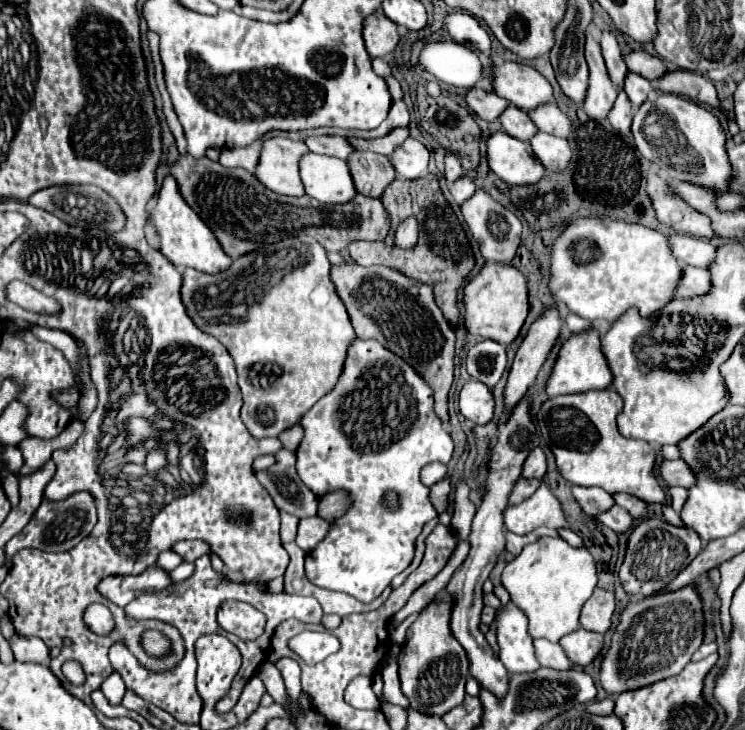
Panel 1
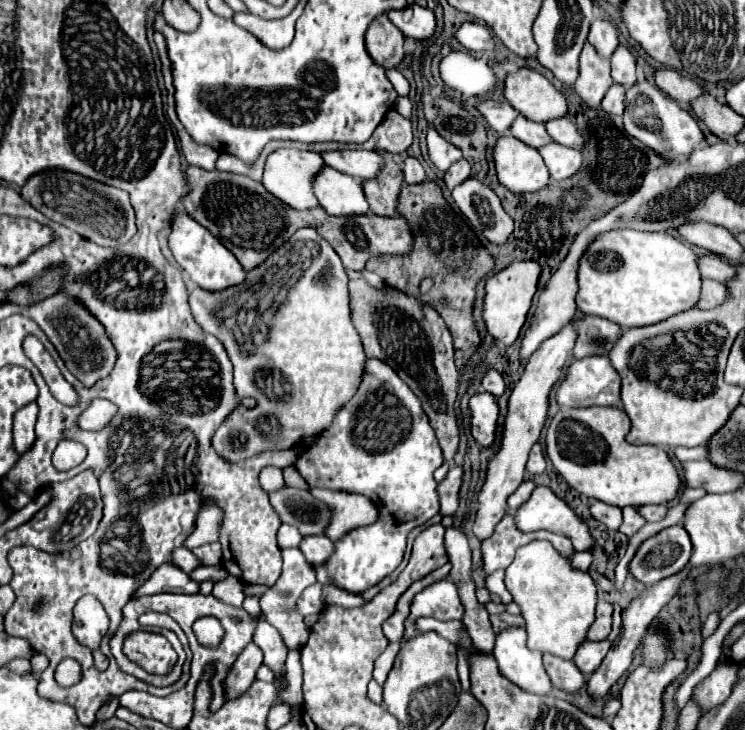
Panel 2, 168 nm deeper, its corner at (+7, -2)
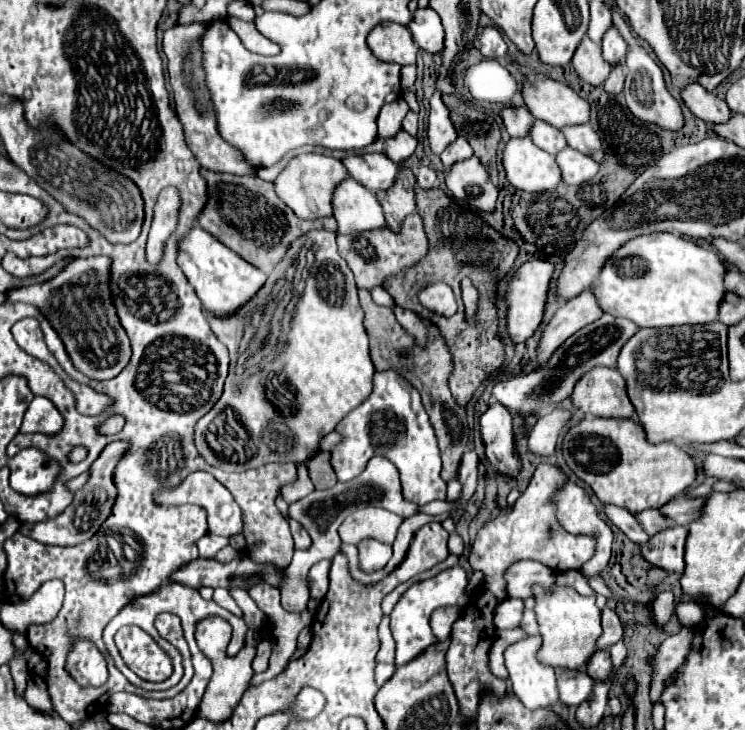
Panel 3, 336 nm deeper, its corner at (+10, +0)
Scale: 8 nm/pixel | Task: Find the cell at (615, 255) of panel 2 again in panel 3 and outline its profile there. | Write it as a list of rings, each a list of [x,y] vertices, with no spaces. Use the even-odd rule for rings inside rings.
[[[651,233],[623,243],[609,257],[593,287],[605,313],[631,319],[637,327],[673,327],[711,323],[723,301],[723,263],[713,263],[715,251],[671,233]]]

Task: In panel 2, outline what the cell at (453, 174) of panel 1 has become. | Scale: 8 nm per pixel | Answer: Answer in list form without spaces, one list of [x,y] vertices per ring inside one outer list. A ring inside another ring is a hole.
[[[432,125],[428,127],[428,155],[430,155],[430,161],[440,171],[446,171],[454,161],[458,161],[462,157],[460,149],[456,149],[456,145],[452,145],[444,137],[440,137],[440,133]]]

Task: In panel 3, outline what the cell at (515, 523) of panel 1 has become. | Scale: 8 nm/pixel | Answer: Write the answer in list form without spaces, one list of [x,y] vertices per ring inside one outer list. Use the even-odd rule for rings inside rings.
[[[565,483],[553,497],[551,497],[551,505],[555,507],[555,517],[561,523],[561,527],[565,531],[569,531],[571,535],[589,535],[595,539],[595,555],[583,565],[583,571],[589,575],[597,575],[601,569],[605,569],[609,555],[611,555],[611,541],[613,541],[613,533],[607,525],[607,521],[603,519],[603,515],[597,513],[595,505],[591,503],[589,495],[585,493],[585,489],[577,487],[575,483]]]

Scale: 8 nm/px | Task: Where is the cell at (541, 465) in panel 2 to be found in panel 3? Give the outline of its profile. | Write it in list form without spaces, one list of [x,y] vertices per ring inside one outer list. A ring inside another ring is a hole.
[[[555,409],[547,415],[541,415],[527,439],[527,447],[529,447],[529,453],[533,455],[539,455],[543,459],[551,457],[555,453],[555,443],[557,443],[557,437],[563,429],[563,425],[569,421],[569,411],[563,411],[563,409]]]

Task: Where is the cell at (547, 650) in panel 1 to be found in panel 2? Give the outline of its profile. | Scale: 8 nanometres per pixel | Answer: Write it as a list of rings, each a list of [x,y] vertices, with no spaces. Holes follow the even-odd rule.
[[[546,653],[544,665],[552,679],[552,685],[564,693],[578,693],[586,685],[586,677],[580,673],[580,669],[572,661]]]

